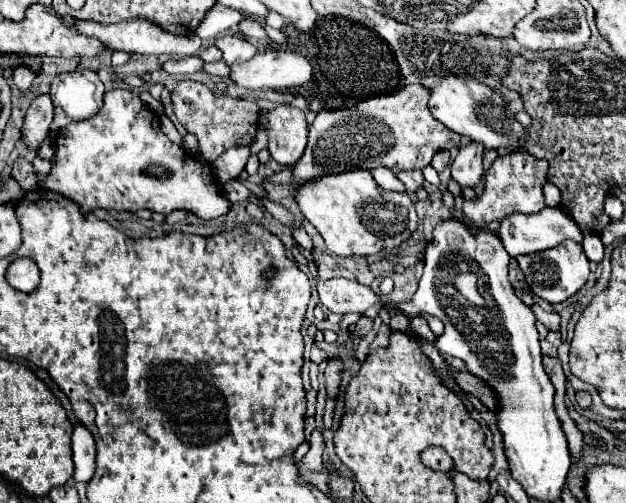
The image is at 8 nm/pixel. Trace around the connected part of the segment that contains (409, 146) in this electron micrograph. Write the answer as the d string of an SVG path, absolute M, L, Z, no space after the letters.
M406 85L404 89L370 97L354 107L320 111L310 125L308 145L302 159L292 169L292 179L300 187L324 175L338 175L356 169L388 167L394 173L406 169L424 169L438 151L460 147L460 135L448 131L428 109L430 89L424 85Z

